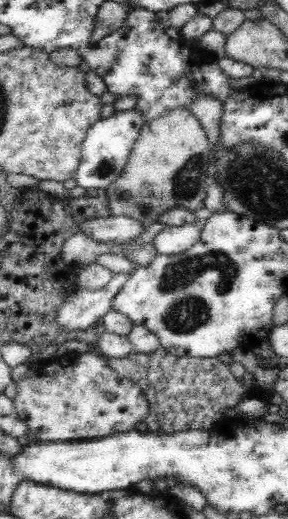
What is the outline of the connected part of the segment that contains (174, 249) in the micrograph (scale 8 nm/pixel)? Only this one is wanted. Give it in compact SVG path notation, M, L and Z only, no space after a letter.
M195 224L165 226L155 235L152 245L159 255L183 254L199 239L201 230Z

